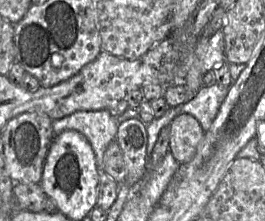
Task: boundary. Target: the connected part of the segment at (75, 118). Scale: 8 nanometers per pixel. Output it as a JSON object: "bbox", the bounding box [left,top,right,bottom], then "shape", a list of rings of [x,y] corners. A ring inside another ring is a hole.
{"bbox":[52,110,119,172],"shape":[[[108,110],[76,111],[69,116],[53,120],[52,128],[57,136],[65,130],[81,133],[90,143],[98,172],[104,170],[104,155],[108,145],[116,140],[119,126],[117,117]]]}

